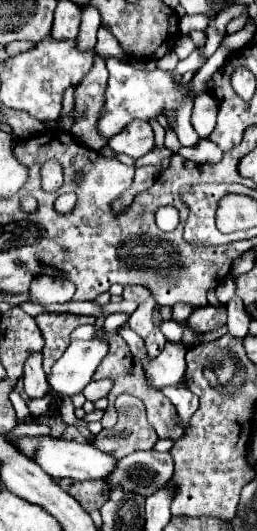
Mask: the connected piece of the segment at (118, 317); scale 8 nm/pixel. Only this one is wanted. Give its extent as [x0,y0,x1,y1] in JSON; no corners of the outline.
[105,313,130,334]

